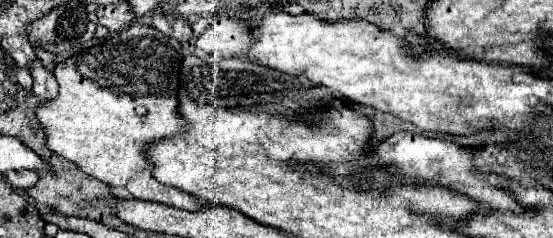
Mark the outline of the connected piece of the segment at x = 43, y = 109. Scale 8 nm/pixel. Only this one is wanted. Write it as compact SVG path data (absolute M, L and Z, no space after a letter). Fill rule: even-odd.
M132 23L128 29L98 39L92 47L82 49L62 63L56 63L52 75L58 81L58 97L36 107L36 119L46 131L48 149L76 163L78 169L88 173L90 177L114 189L126 189L136 199L166 203L180 209L194 209L200 201L184 191L178 191L174 187L168 189L158 181L152 181L152 165L148 163L148 159L144 159L144 147L148 147L150 141L182 133L188 127L176 111L180 59L182 49L176 39L144 23Z

